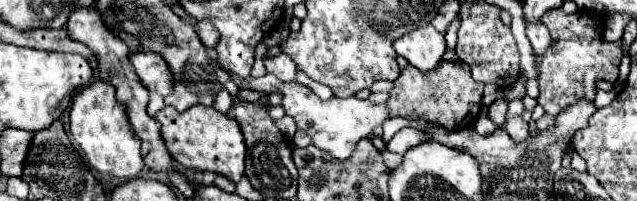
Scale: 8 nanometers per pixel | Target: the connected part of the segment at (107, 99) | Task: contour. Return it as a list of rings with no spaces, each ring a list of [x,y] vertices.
[[[95,81],[79,91],[71,105],[71,135],[85,151],[91,167],[95,167],[103,175],[115,175],[121,179],[135,179],[143,171],[143,155],[141,141],[129,129],[129,121],[125,121],[125,109],[115,99],[113,85],[105,85],[105,81]]]

